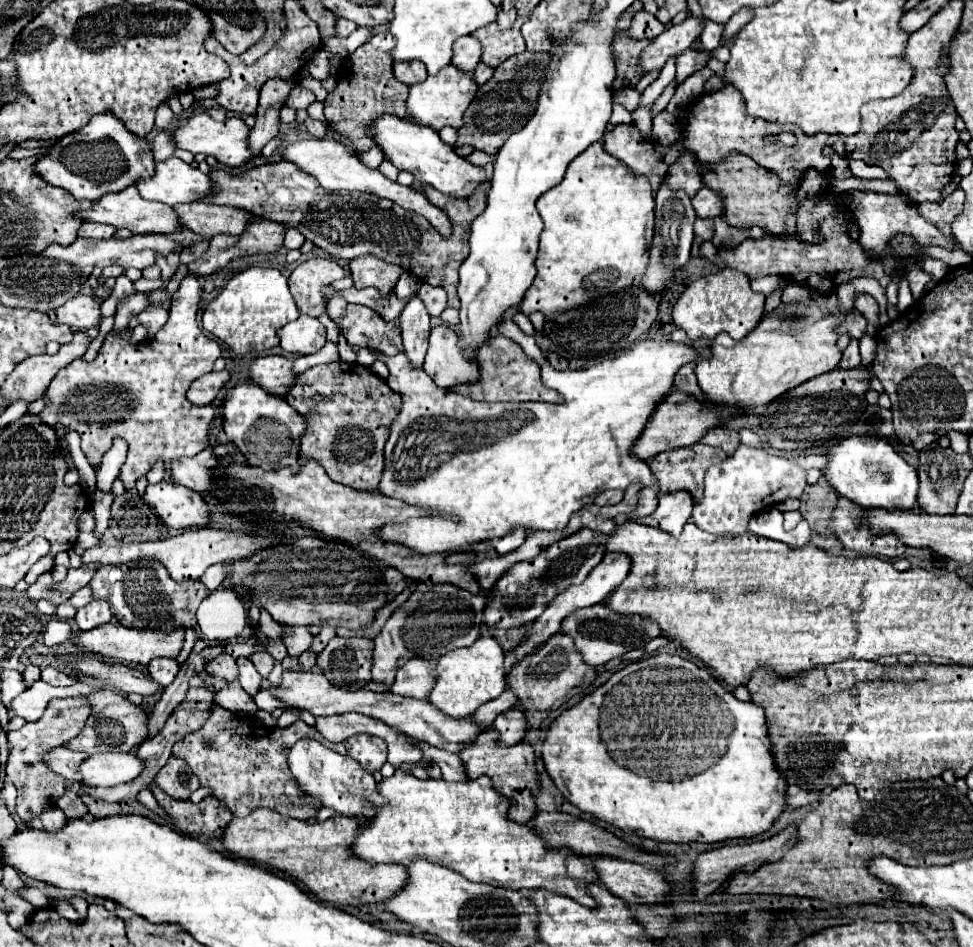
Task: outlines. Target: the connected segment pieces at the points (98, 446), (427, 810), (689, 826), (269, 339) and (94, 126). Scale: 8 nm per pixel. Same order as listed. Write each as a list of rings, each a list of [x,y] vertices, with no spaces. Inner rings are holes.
[[[186,276],[182,282],[180,282],[180,288],[178,288],[178,292],[172,296],[172,306],[170,306],[170,318],[168,318],[168,322],[158,330],[158,334],[150,340],[150,342],[144,342],[144,344],[136,344],[136,346],[132,346],[130,344],[130,339],[132,336],[132,329],[128,328],[126,332],[124,332],[124,336],[114,336],[114,334],[108,334],[106,336],[106,342],[102,344],[102,348],[100,348],[100,352],[98,352],[98,356],[92,360],[92,364],[90,362],[84,362],[84,360],[74,360],[72,364],[68,364],[66,368],[62,368],[62,370],[58,370],[58,374],[54,376],[54,380],[50,382],[50,386],[48,386],[48,392],[46,392],[46,396],[48,396],[48,404],[46,404],[46,408],[44,408],[44,412],[40,412],[40,416],[42,416],[42,422],[46,422],[46,424],[50,424],[50,426],[54,426],[54,430],[56,430],[56,434],[60,436],[60,438],[64,438],[64,432],[66,430],[75,430],[80,436],[82,436],[82,452],[86,454],[86,458],[90,460],[90,464],[98,464],[100,460],[102,460],[102,456],[104,456],[104,452],[108,452],[108,448],[112,446],[112,438],[116,438],[116,436],[122,436],[126,442],[128,442],[128,446],[130,446],[130,450],[128,450],[128,458],[126,458],[126,464],[122,466],[122,474],[120,474],[120,478],[122,478],[122,482],[124,482],[124,486],[126,488],[134,488],[134,482],[140,478],[140,476],[144,476],[152,466],[154,466],[154,462],[158,460],[158,458],[162,458],[164,460],[164,464],[168,464],[170,460],[176,460],[176,458],[180,458],[180,456],[192,456],[192,454],[198,454],[198,452],[202,452],[206,446],[208,446],[208,432],[210,432],[210,422],[212,422],[212,418],[214,418],[214,408],[212,406],[202,406],[202,408],[198,408],[198,406],[194,406],[194,404],[190,404],[188,400],[186,400],[186,390],[188,390],[188,386],[196,380],[196,378],[200,378],[202,374],[208,374],[208,372],[212,372],[212,364],[220,358],[220,346],[218,346],[218,342],[216,340],[212,340],[210,336],[206,336],[200,328],[198,328],[198,322],[196,319],[196,312],[198,312],[198,306],[200,306],[200,300],[202,300],[202,286],[200,286],[200,282],[198,282],[198,278],[196,276]],[[92,386],[120,386],[120,388],[126,388],[132,396],[136,396],[136,402],[144,402],[144,414],[142,414],[142,420],[140,418],[126,418],[126,420],[120,420],[120,422],[114,422],[116,418],[124,418],[124,414],[126,414],[126,408],[132,408],[132,398],[128,398],[128,394],[124,394],[124,390],[120,390],[120,388],[104,388],[104,390],[98,390],[98,388],[92,388]]]
[[[396,770],[394,776],[378,782],[378,794],[388,800],[380,806],[374,818],[366,818],[364,826],[358,828],[356,840],[350,850],[356,858],[376,864],[376,862],[396,862],[408,864],[412,860],[428,860],[452,868],[472,882],[484,882],[490,886],[502,888],[544,888],[562,896],[570,896],[584,906],[594,906],[596,902],[586,892],[586,884],[596,880],[596,872],[590,864],[590,858],[568,854],[568,850],[544,850],[544,842],[536,838],[536,832],[526,824],[516,824],[506,818],[510,802],[492,790],[488,778],[476,778],[466,782],[446,782],[446,780],[420,780],[412,774]]]
[[[620,674],[612,676],[606,684],[598,686],[592,694],[584,696],[578,704],[572,708],[566,708],[552,724],[546,734],[546,740],[542,744],[542,762],[546,766],[546,772],[554,780],[556,788],[564,794],[564,786],[568,788],[570,796],[564,796],[570,804],[580,808],[582,812],[608,822],[620,830],[640,832],[644,838],[652,838],[658,842],[722,842],[730,838],[750,838],[756,834],[766,832],[772,822],[780,816],[784,810],[784,786],[786,782],[780,778],[778,770],[774,768],[772,756],[770,756],[770,742],[768,742],[768,730],[766,730],[766,718],[764,708],[752,704],[752,702],[740,702],[730,692],[722,688],[720,700],[728,702],[728,710],[734,716],[734,730],[728,736],[728,748],[726,756],[720,758],[714,766],[710,766],[706,772],[700,772],[692,778],[680,780],[680,782],[656,782],[646,776],[638,776],[622,766],[618,766],[606,746],[600,740],[598,730],[598,716],[600,716],[600,704],[604,700],[604,694],[620,682]]]
[[[246,268],[234,274],[226,288],[206,306],[202,324],[204,330],[226,342],[236,354],[260,354],[278,346],[278,330],[298,316],[298,308],[288,290],[288,280],[282,272],[274,268]]]
[[[98,114],[84,128],[58,138],[56,144],[38,156],[32,170],[44,182],[72,192],[76,200],[96,200],[100,194],[120,192],[134,184],[136,178],[148,178],[152,174],[154,160],[144,154],[140,142],[144,140],[128,132],[114,114]]]

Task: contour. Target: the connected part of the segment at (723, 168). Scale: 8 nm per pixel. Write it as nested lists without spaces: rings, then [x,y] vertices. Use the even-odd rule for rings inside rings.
[[[732,152],[720,162],[712,162],[706,166],[712,166],[712,170],[702,172],[702,182],[706,188],[716,190],[722,196],[722,204],[724,204],[722,218],[726,220],[726,224],[736,228],[760,226],[770,234],[784,232],[784,216],[788,214],[792,202],[796,202],[796,192],[790,190],[788,186],[782,186],[778,176],[758,166],[750,156],[738,152]],[[734,168],[740,172],[732,172]]]

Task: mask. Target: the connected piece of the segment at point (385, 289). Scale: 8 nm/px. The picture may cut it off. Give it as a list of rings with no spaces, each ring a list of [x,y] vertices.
[[[360,256],[350,260],[350,274],[356,289],[376,288],[382,296],[388,296],[398,278],[402,276],[402,268],[396,264],[388,264],[376,256]]]

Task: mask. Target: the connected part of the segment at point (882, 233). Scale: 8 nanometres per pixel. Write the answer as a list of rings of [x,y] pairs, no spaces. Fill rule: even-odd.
[[[852,190],[850,192],[850,208],[852,208],[858,228],[860,228],[860,244],[864,246],[864,250],[870,256],[882,256],[882,252],[888,248],[890,240],[898,234],[912,236],[920,246],[942,246],[948,250],[956,248],[956,242],[948,242],[948,238],[944,238],[940,234],[940,230],[936,230],[936,226],[932,226],[930,222],[920,218],[920,214],[916,214],[916,204],[910,198],[906,198],[904,194],[892,196],[892,194]]]

